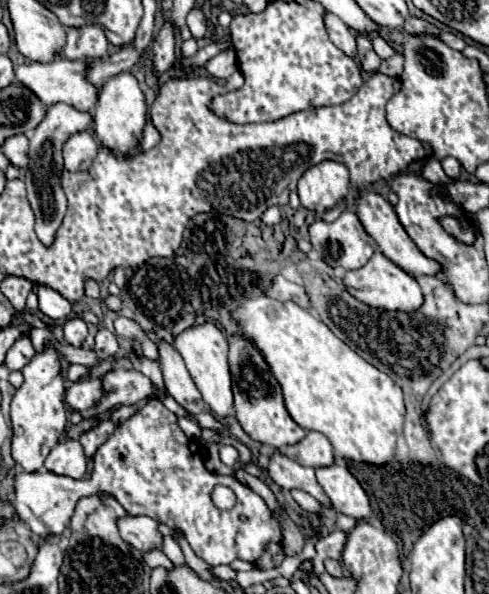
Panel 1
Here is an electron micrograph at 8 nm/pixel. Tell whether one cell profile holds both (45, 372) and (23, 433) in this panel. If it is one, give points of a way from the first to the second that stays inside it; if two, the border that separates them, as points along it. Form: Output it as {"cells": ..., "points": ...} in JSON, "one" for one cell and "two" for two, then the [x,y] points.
{"cells":"one","points":[[36,393],[24,433]]}

